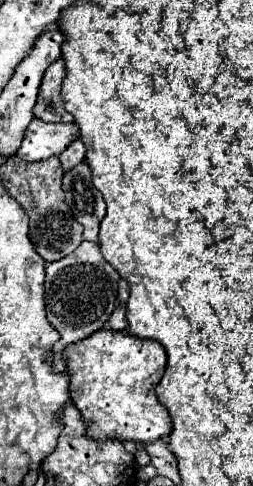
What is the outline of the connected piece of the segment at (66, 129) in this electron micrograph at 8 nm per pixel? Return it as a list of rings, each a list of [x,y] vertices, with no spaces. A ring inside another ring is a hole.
[[[35,119],[27,127],[27,135],[19,147],[17,157],[25,157],[25,161],[59,157],[77,137],[79,129],[75,123],[45,123]]]

